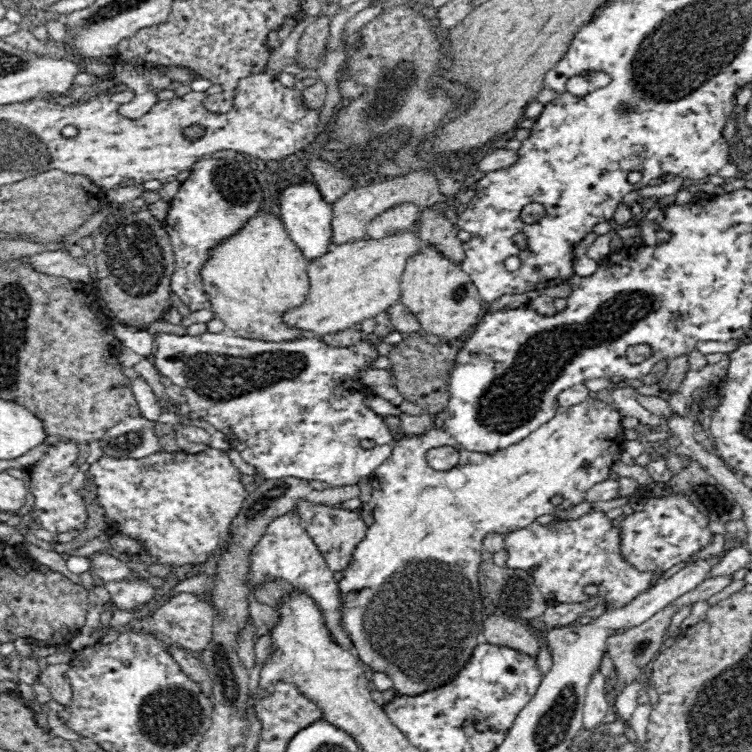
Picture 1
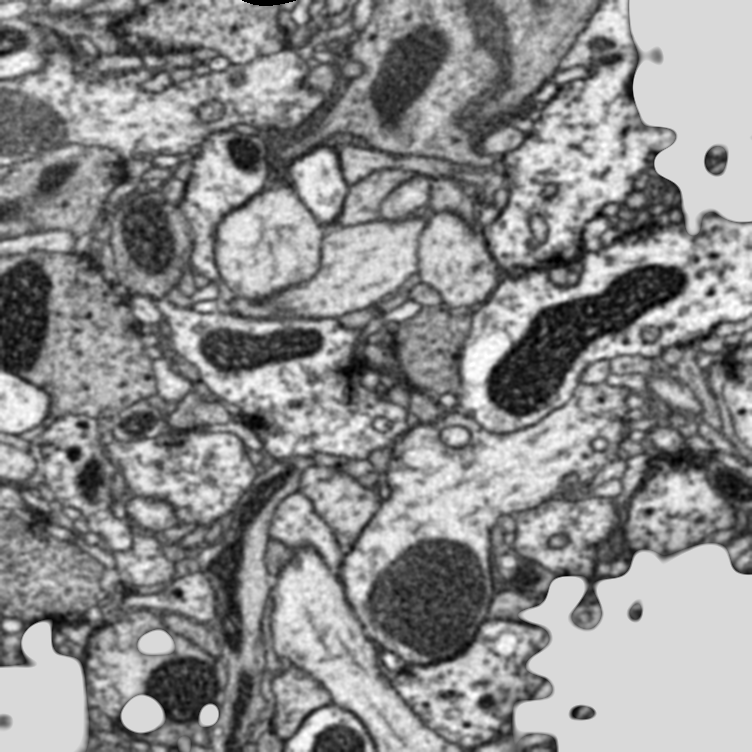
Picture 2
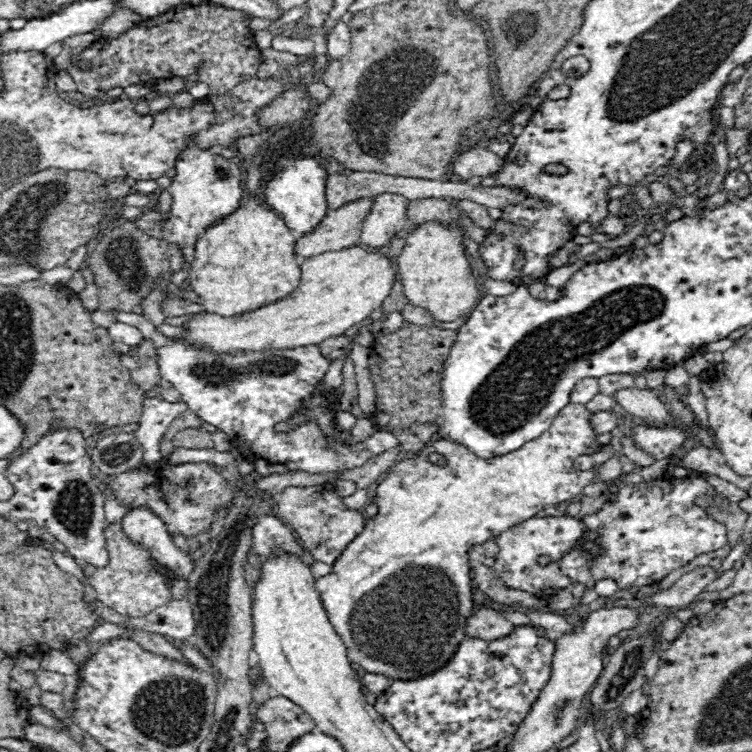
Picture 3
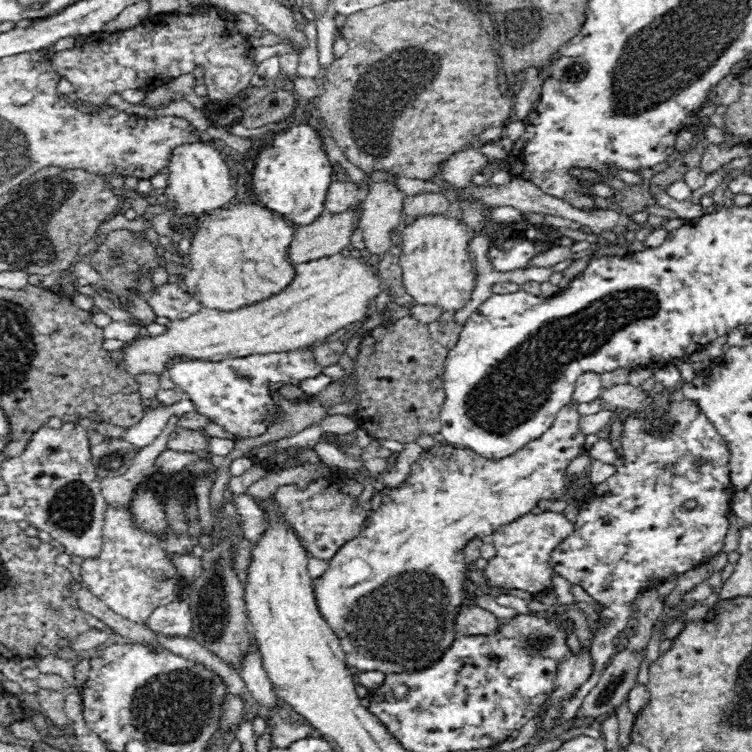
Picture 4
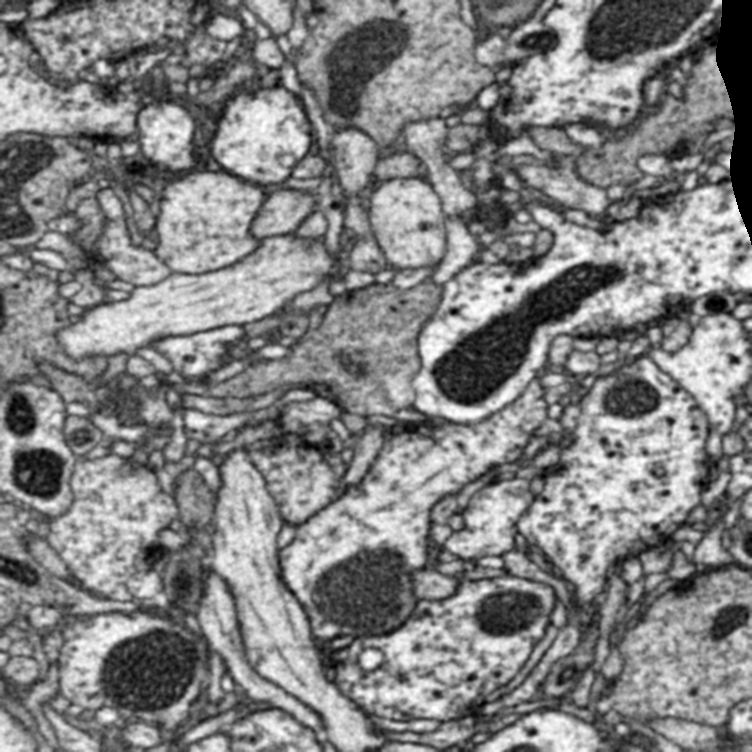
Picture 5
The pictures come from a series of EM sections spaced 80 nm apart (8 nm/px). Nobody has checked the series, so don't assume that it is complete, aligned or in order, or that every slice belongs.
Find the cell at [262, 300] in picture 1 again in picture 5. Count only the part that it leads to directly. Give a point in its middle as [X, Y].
[204, 221]

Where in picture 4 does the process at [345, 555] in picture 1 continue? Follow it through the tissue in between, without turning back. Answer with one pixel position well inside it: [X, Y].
[326, 518]

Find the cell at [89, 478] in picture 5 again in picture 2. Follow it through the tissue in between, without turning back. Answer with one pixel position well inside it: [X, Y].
[145, 566]

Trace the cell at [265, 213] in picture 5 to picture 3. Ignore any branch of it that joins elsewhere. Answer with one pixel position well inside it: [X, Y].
[341, 228]

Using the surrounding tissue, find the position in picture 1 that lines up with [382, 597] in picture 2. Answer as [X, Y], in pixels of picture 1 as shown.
[368, 620]

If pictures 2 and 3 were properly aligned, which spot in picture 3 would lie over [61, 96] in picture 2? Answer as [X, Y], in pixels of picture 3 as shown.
[42, 121]

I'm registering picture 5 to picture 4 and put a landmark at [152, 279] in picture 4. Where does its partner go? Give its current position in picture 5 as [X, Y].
[125, 247]

